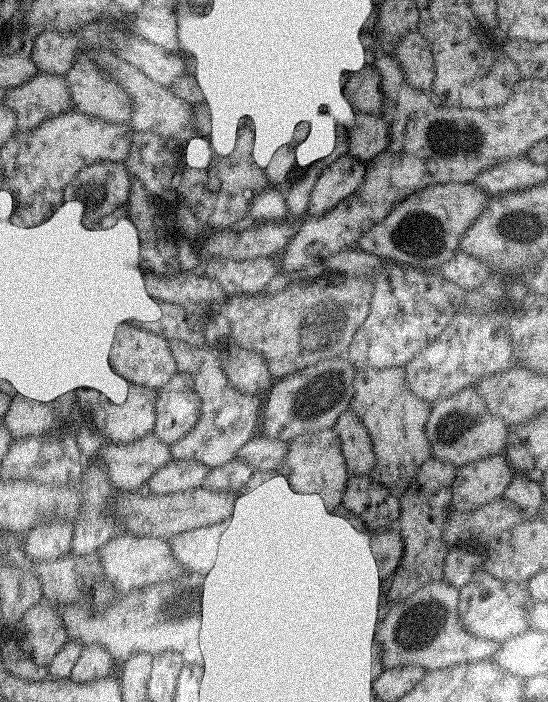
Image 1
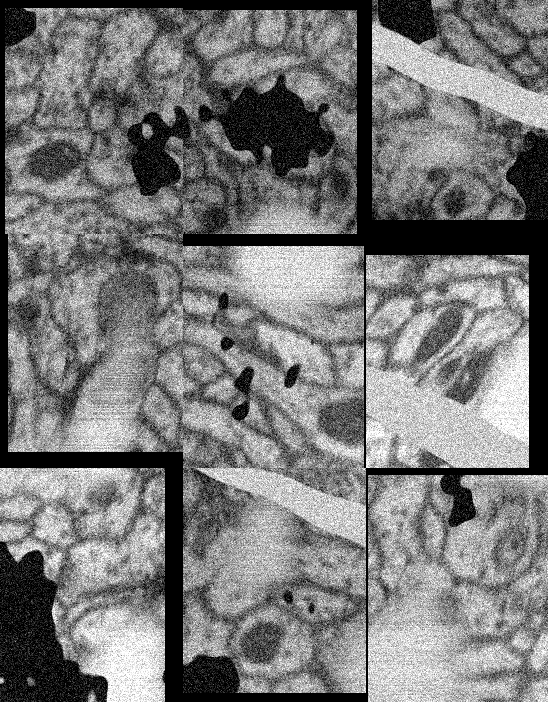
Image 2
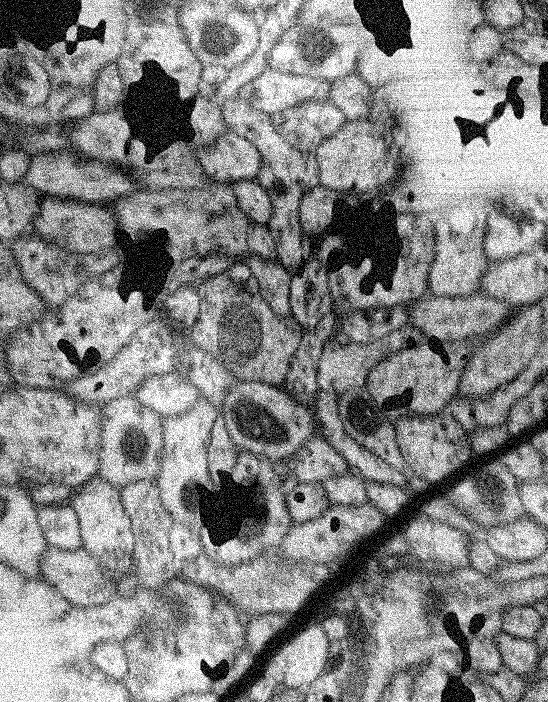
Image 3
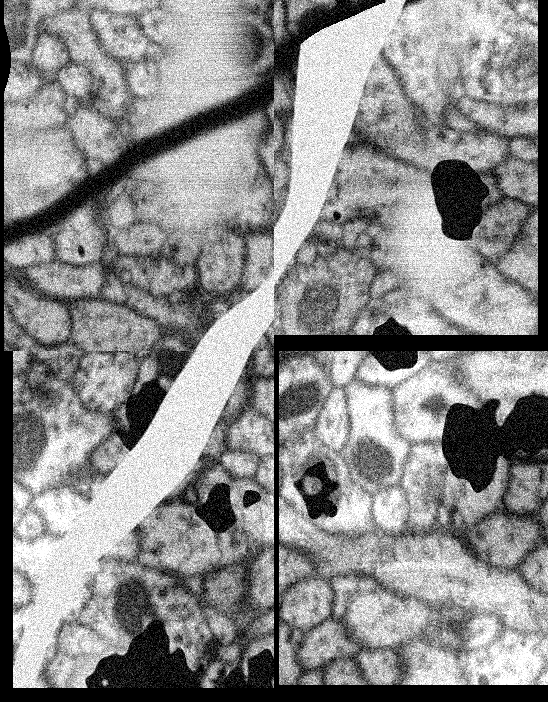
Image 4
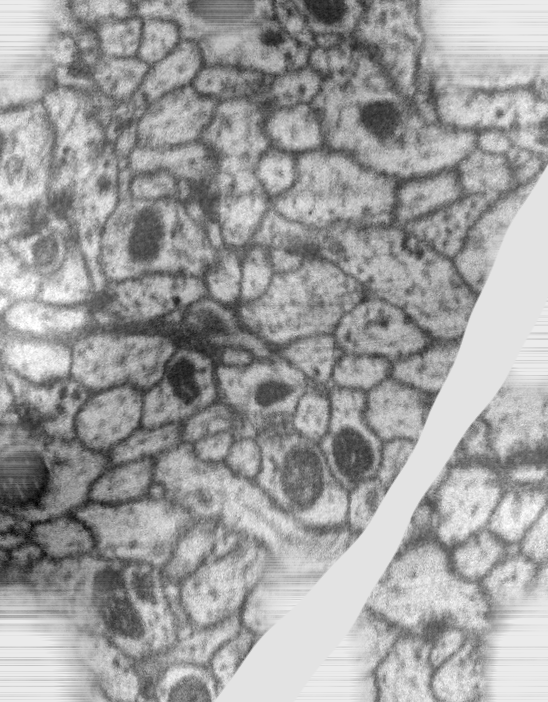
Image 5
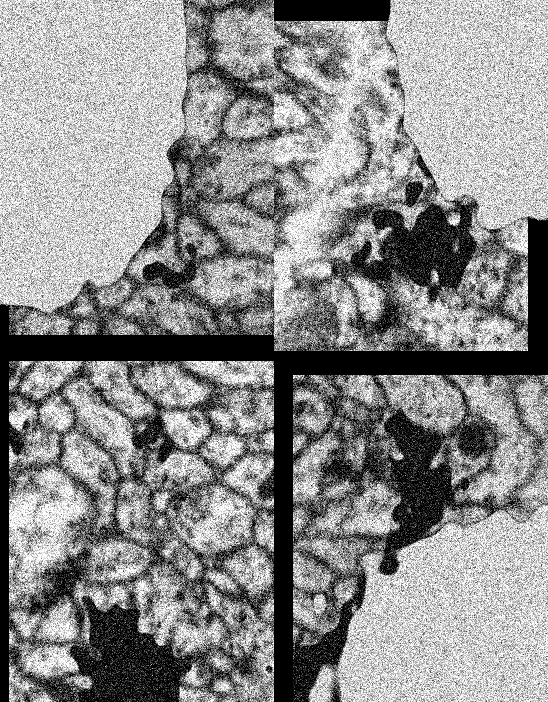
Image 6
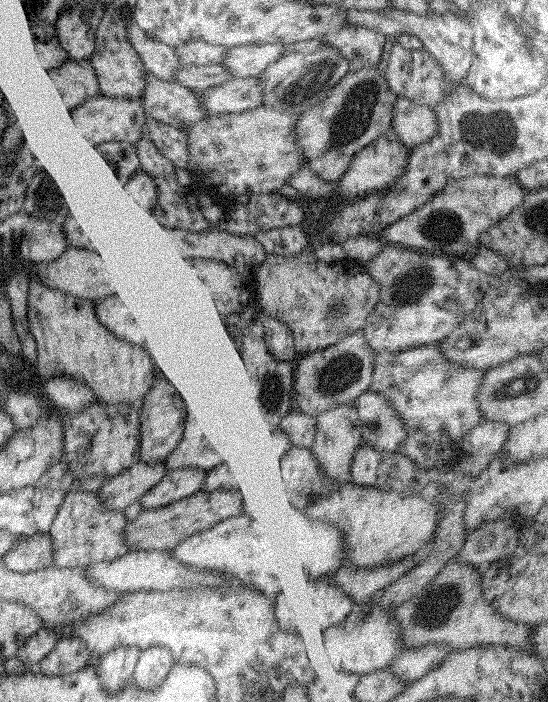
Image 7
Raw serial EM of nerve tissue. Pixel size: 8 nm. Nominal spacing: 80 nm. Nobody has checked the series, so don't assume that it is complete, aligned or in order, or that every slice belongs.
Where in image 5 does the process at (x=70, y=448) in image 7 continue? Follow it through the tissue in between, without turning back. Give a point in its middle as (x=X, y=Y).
(x=109, y=417)

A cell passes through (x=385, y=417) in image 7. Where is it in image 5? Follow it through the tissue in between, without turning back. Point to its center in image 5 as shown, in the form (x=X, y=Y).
(x=312, y=417)

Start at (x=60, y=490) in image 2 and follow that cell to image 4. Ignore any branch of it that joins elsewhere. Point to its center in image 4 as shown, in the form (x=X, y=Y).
(x=254, y=432)

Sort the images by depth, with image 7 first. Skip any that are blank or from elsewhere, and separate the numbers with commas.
7, 1, 2, 6, 3, 4, 5

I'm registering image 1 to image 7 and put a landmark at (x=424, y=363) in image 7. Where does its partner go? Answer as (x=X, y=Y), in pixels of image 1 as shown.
(x=398, y=382)

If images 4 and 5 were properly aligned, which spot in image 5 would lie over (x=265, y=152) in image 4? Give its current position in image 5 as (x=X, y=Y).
(x=272, y=169)

